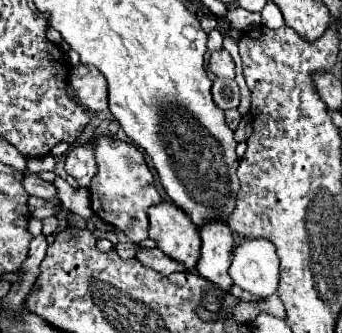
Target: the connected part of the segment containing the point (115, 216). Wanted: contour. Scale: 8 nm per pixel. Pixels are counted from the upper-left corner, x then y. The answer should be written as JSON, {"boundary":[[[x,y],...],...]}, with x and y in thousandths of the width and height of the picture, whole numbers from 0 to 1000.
{"boundary":[[[330,405],[272,411],[272,453],[284,477],[284,520],[260,556],[272,640],[307,670],[354,688],[383,724],[430,718],[430,628],[442,616],[465,616],[477,592],[453,562],[453,532],[436,514],[418,459],[389,429],[354,423]]]}

